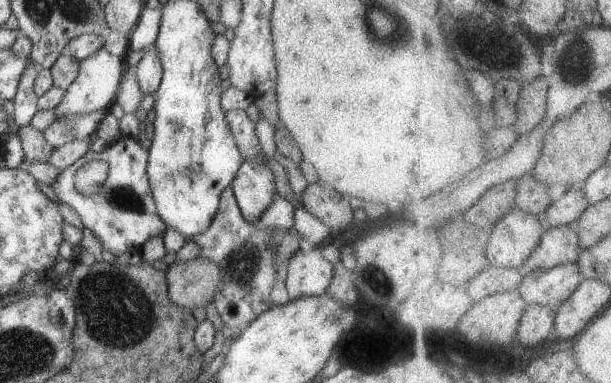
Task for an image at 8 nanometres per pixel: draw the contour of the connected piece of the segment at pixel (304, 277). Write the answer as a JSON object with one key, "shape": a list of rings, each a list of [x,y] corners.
{"shape":[[[320,247],[293,253],[287,266],[286,287],[290,300],[323,294],[331,284],[333,265],[323,256]]]}

